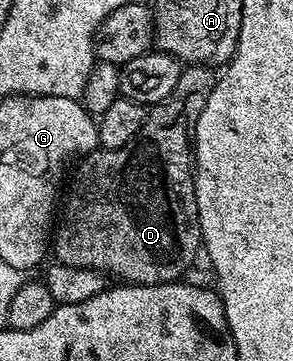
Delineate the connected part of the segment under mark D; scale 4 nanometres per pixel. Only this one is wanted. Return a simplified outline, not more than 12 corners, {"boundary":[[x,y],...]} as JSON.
{"boundary":[[184,67],[125,146],[78,161],[58,263],[132,284],[201,252],[193,133]]}

